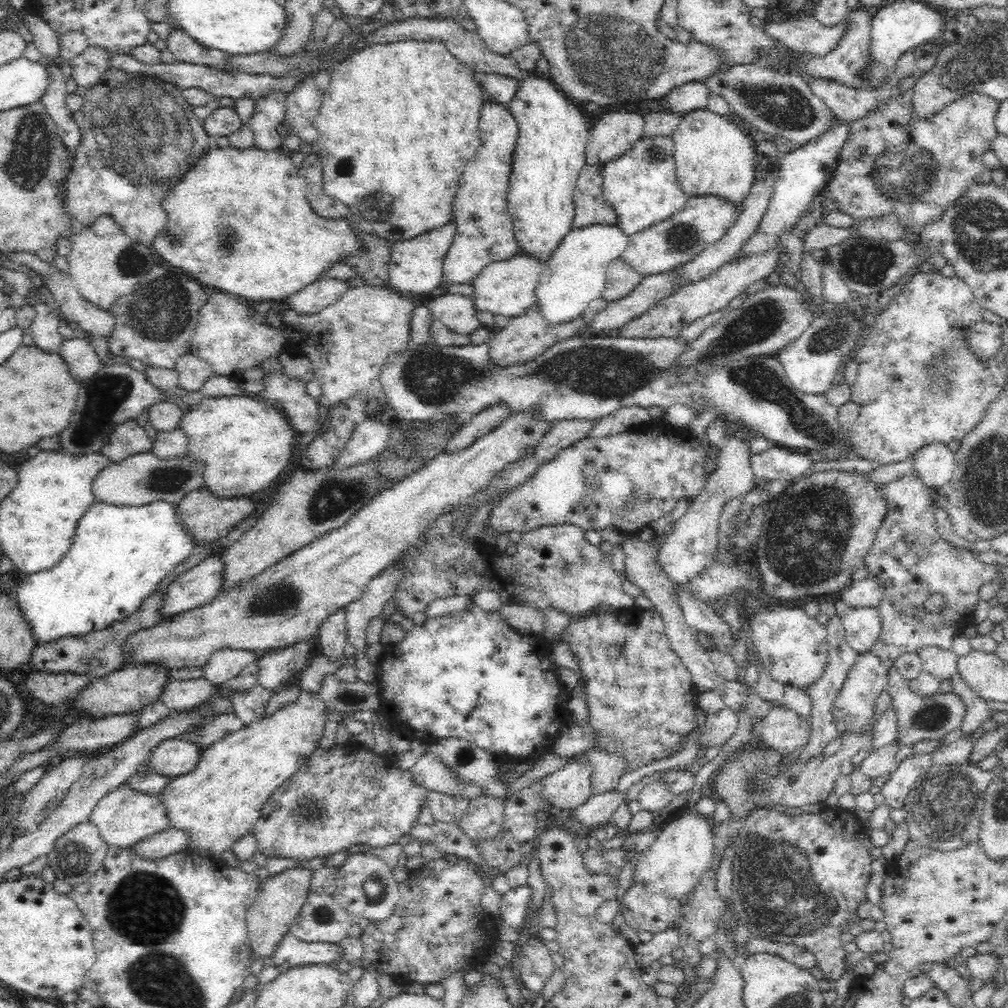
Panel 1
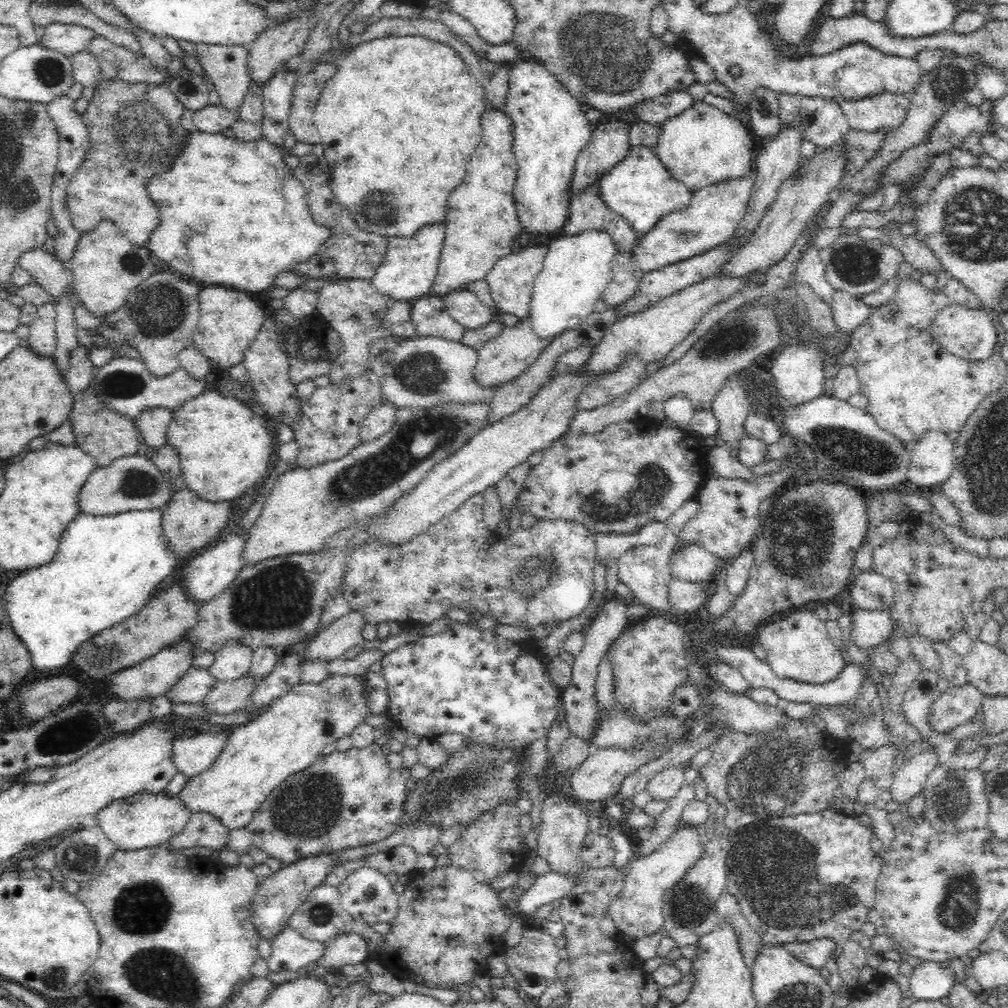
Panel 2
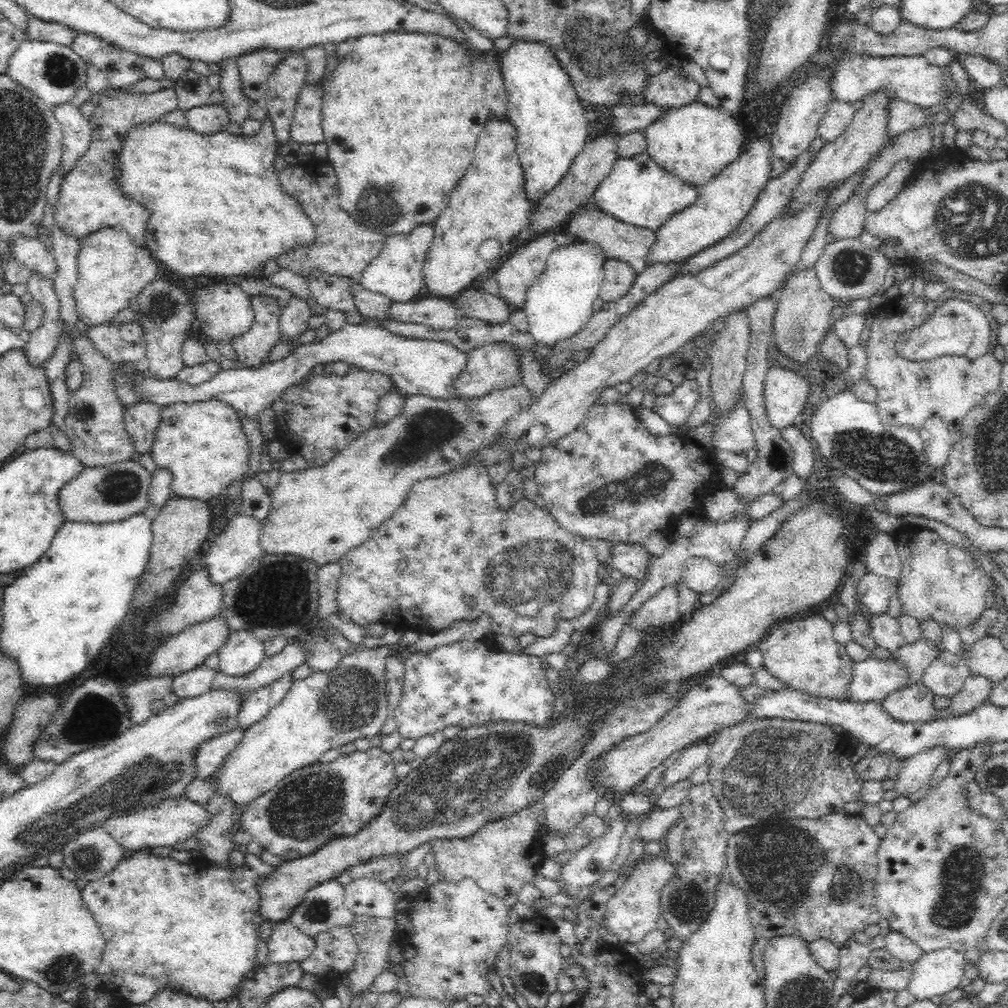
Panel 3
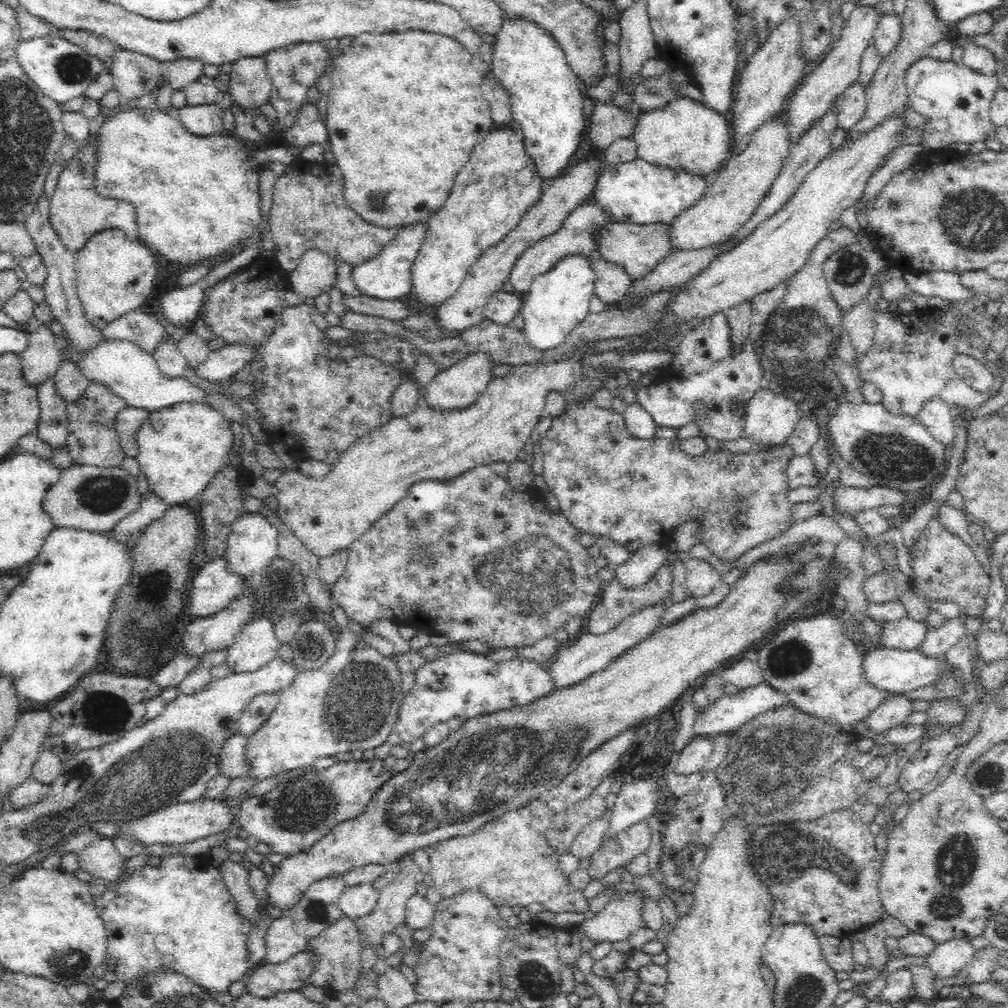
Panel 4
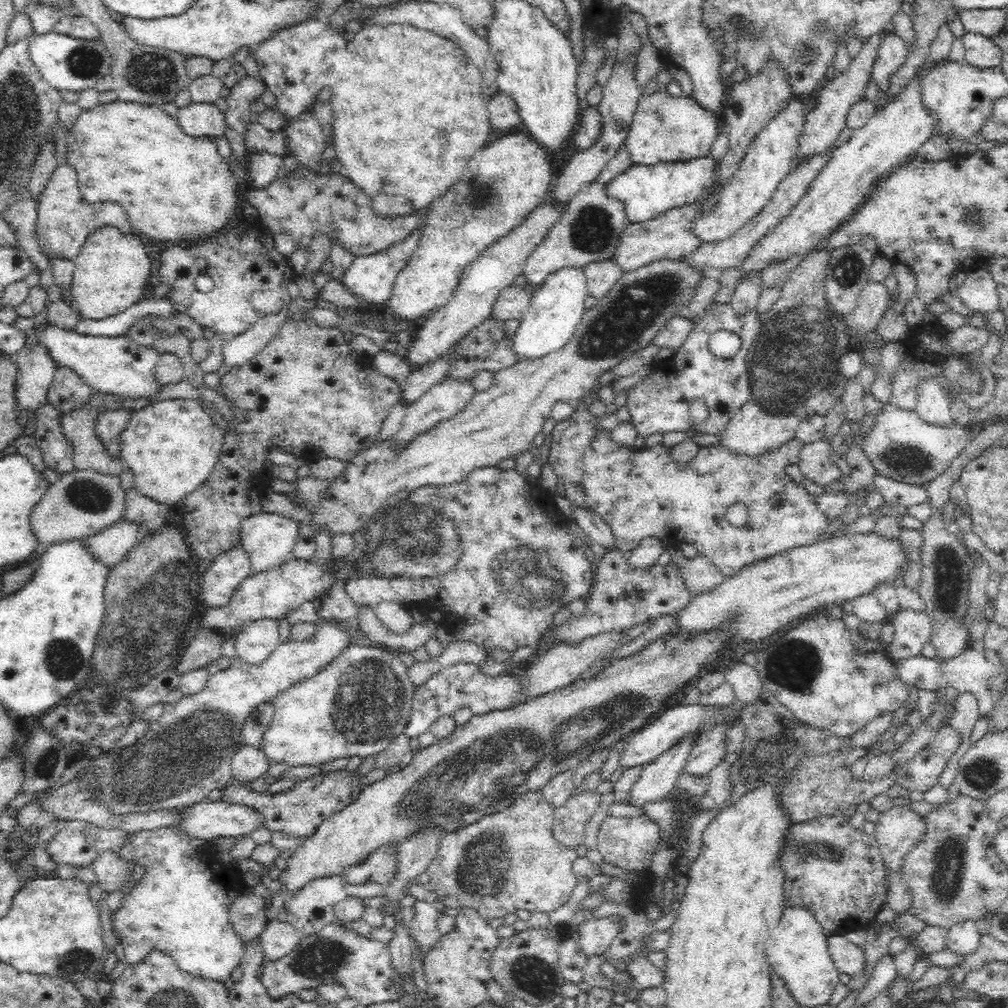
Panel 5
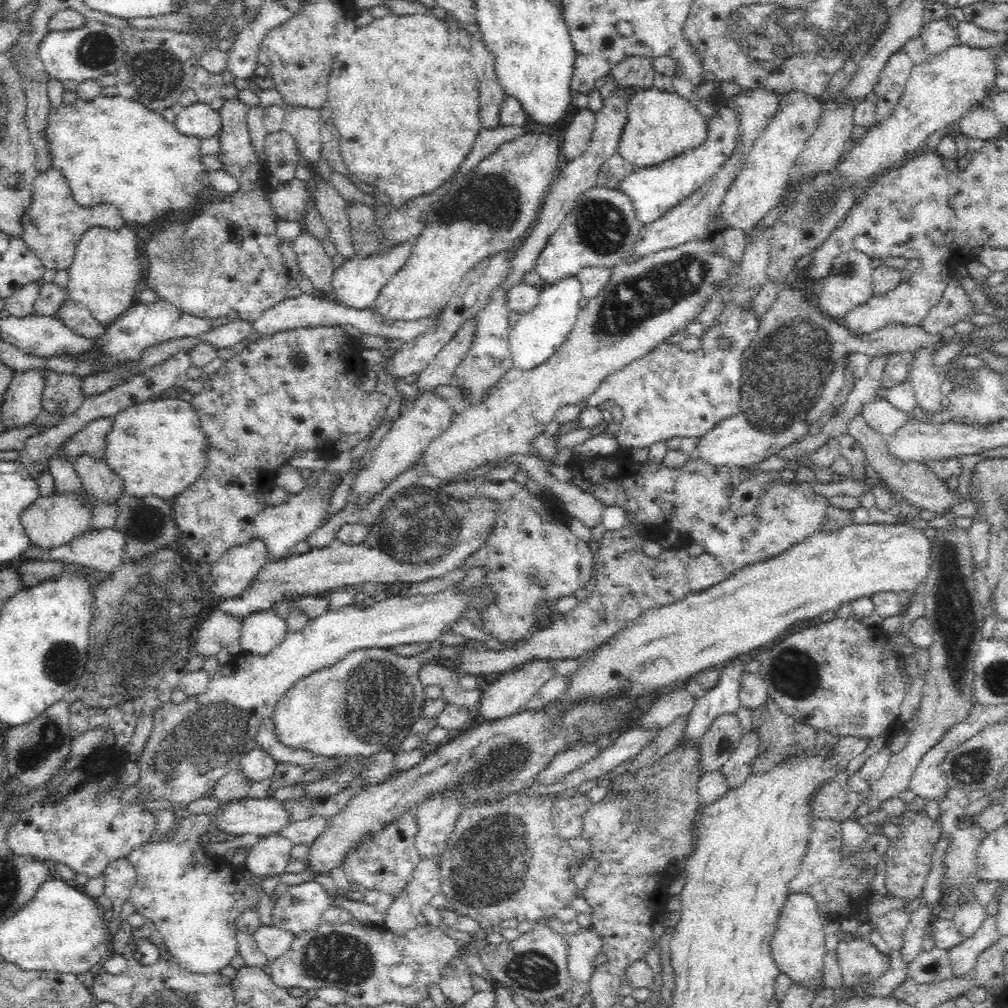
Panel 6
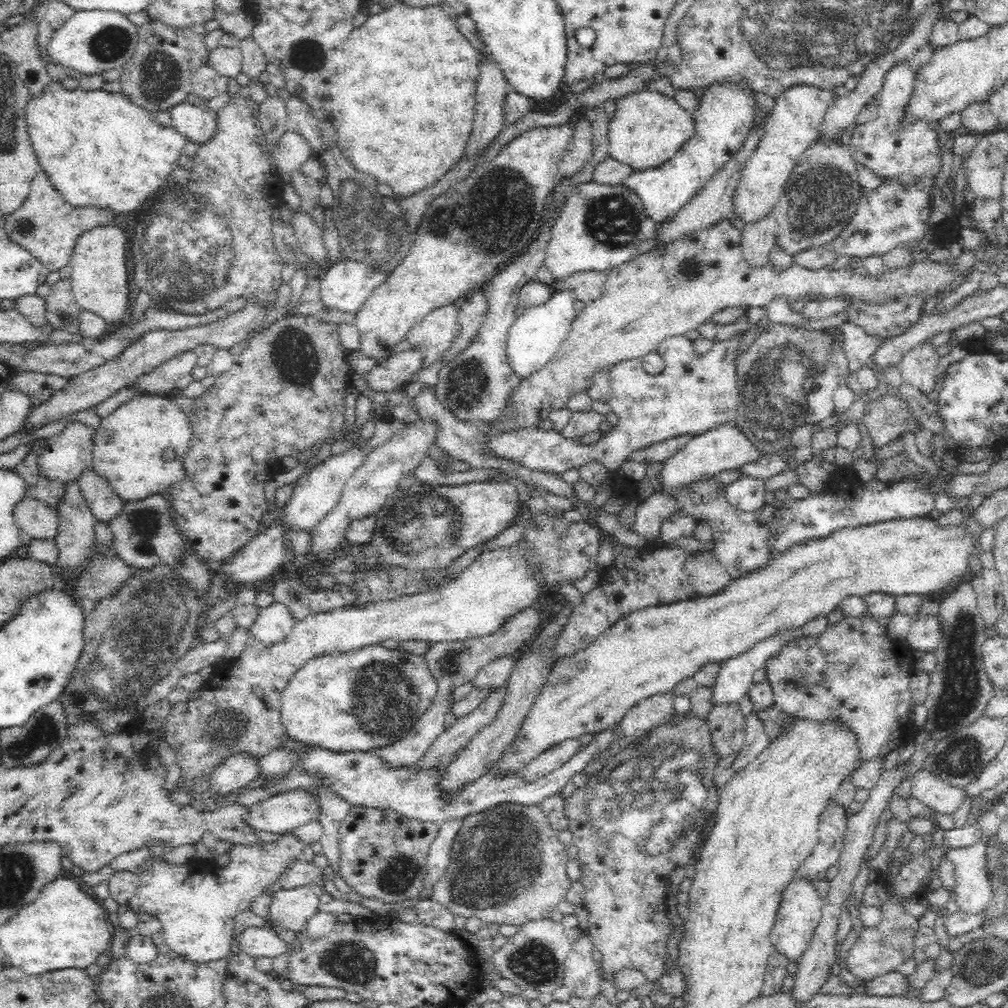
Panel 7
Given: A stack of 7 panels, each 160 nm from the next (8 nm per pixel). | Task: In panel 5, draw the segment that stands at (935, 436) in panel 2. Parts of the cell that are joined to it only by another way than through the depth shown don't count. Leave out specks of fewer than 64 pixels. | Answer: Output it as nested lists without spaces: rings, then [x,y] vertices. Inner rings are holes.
[[[920,379],[916,392],[915,410],[922,419],[932,425],[956,424],[950,415],[950,400],[946,390],[936,379]]]

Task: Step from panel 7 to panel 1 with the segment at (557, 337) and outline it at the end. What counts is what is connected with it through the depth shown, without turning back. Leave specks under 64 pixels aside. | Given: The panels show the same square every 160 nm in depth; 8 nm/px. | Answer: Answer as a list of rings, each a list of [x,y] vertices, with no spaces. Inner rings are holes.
[[[608,224],[572,228],[544,260],[535,290],[536,305],[542,318],[550,326],[554,326],[572,322],[583,315],[592,300],[602,297],[606,288],[608,266],[615,258],[622,256],[628,240],[622,229]]]

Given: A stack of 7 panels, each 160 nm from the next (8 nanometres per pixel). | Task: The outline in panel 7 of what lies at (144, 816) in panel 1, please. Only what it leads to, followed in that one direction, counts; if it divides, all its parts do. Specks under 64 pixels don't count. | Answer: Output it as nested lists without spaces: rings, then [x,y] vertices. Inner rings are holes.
[[[297,788],[248,807],[246,824],[256,830],[292,833],[296,828],[318,820],[320,810],[322,807],[316,793]]]

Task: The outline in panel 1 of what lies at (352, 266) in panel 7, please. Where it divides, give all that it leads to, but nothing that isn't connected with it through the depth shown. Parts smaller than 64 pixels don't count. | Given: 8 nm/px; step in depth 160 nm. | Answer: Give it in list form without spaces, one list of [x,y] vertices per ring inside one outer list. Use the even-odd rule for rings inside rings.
[[[449,223],[416,236],[412,240],[398,241],[391,248],[388,265],[389,283],[387,288],[402,294],[430,294],[434,288],[442,286],[442,267],[447,250],[452,244],[456,223]]]

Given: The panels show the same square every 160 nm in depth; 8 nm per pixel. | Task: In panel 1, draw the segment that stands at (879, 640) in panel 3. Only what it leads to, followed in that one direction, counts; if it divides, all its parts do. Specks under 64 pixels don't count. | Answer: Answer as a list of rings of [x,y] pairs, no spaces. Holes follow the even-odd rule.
[[[851,608],[840,621],[848,644],[857,655],[870,650],[882,632],[882,617],[877,609]]]

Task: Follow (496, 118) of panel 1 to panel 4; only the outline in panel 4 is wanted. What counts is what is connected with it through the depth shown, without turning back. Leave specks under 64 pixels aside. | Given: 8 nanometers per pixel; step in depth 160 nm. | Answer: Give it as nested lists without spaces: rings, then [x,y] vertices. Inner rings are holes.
[[[496,128],[488,133],[486,138],[474,148],[474,156],[470,158],[466,168],[462,168],[462,172],[458,174],[456,184],[446,202],[428,217],[426,240],[410,267],[410,290],[406,296],[407,304],[438,306],[446,302],[460,288],[470,266],[476,262],[480,253],[500,240],[504,240],[526,211],[538,202],[543,192],[542,181],[542,175],[538,173],[536,163],[526,153],[524,137],[520,131]]]

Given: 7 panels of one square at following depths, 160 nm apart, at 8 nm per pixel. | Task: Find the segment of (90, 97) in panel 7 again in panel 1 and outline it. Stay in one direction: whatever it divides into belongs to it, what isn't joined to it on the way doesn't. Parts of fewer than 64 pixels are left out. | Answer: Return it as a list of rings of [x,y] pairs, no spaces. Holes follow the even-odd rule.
[[[213,142],[210,146],[191,164],[181,177],[175,181],[176,186],[169,188],[162,197],[162,210],[167,214],[168,220],[159,234],[154,238],[153,247],[166,262],[170,262],[176,268],[182,268],[188,272],[196,282],[199,282],[207,291],[220,290],[237,297],[239,300],[276,301],[282,300],[320,278],[322,272],[338,264],[338,260],[348,253],[357,251],[358,241],[354,237],[352,229],[347,220],[338,218],[336,220],[324,220],[320,218],[310,206],[305,196],[306,182],[305,178],[298,173],[298,168],[292,163],[290,157],[284,155],[282,147],[274,150],[262,150],[260,147],[250,147],[239,149],[232,145],[226,148],[220,148]]]

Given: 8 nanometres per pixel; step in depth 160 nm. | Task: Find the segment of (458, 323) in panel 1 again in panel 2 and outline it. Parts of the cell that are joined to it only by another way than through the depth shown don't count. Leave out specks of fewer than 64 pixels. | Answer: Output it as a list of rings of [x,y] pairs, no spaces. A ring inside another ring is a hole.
[[[462,288],[442,297],[448,313],[464,328],[491,328],[497,319],[496,309],[481,303],[474,291]]]

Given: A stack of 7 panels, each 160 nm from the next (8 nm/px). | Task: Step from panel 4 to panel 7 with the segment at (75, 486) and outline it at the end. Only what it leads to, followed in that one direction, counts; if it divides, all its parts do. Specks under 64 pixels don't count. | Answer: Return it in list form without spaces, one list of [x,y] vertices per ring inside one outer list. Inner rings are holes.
[[[27,496],[13,510],[15,523],[25,538],[53,539],[57,531],[57,510]]]

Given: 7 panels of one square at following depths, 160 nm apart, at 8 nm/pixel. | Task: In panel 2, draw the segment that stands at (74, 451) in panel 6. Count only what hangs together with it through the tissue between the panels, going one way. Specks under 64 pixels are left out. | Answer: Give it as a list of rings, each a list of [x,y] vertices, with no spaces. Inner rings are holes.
[[[150,407],[133,418],[138,436],[148,449],[160,449],[166,442],[166,432],[171,421],[171,411],[167,408]]]

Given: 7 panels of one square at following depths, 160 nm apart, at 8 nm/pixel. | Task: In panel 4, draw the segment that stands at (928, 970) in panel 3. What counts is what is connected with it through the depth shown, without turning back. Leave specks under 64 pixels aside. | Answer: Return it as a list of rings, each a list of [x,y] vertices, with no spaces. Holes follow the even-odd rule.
[[[952,938],[937,944],[937,948],[927,957],[935,971],[933,977],[952,978],[968,965],[976,953],[970,941],[968,938]]]

